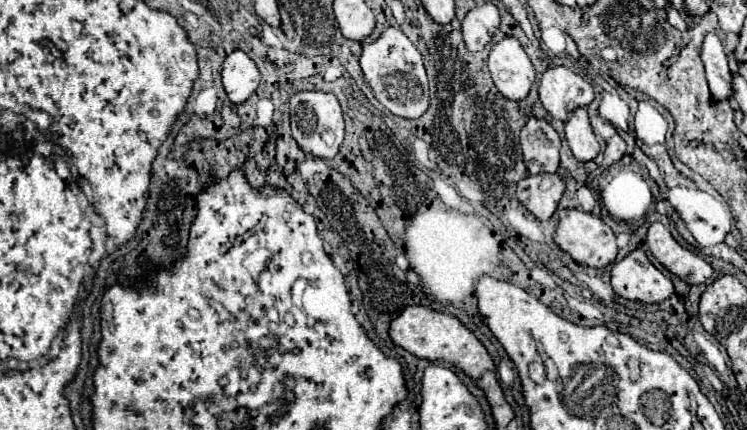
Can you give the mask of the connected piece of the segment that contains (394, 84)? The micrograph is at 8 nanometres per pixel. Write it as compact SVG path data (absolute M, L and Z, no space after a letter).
M389 26L377 42L367 44L363 48L361 70L375 98L391 114L401 116L401 118L419 118L429 108L429 82L427 82L423 58L419 50L411 44L411 40L399 28Z

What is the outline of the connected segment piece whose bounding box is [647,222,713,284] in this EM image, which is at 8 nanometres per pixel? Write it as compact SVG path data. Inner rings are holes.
M653 222L649 226L647 244L653 256L669 272L677 274L687 284L703 284L713 274L711 266L697 254L691 254L687 248L679 246L679 242L671 236L669 228L661 222Z

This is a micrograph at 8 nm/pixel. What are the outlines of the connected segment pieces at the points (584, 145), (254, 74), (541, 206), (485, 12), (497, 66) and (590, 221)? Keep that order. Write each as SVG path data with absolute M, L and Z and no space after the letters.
M577 108L571 120L565 124L565 138L569 142L573 156L581 162L589 162L599 154L599 144L591 130L585 108Z
M233 50L223 62L223 88L233 104L243 104L259 86L257 64L243 52Z
M529 174L517 184L519 202L539 220L549 220L565 192L563 178L555 174Z
M483 2L469 10L463 20L463 40L471 52L483 50L499 28L499 8L491 2Z
M513 36L499 40L489 54L491 78L497 90L509 100L523 100L535 82L535 68L521 42Z
M561 210L559 212L559 224L557 224L557 232L555 232L555 244L571 254L571 258L577 264L583 266L593 266L593 268L605 268L607 264L615 262L617 258L617 242L615 242L615 234L613 230L595 214L591 212L583 212L583 210Z

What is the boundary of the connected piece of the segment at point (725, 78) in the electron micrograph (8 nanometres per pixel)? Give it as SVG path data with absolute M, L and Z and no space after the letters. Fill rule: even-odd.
M707 34L701 46L701 60L705 64L707 82L711 94L717 100L725 100L731 96L731 72L727 66L727 56L723 52L723 44L715 34Z

